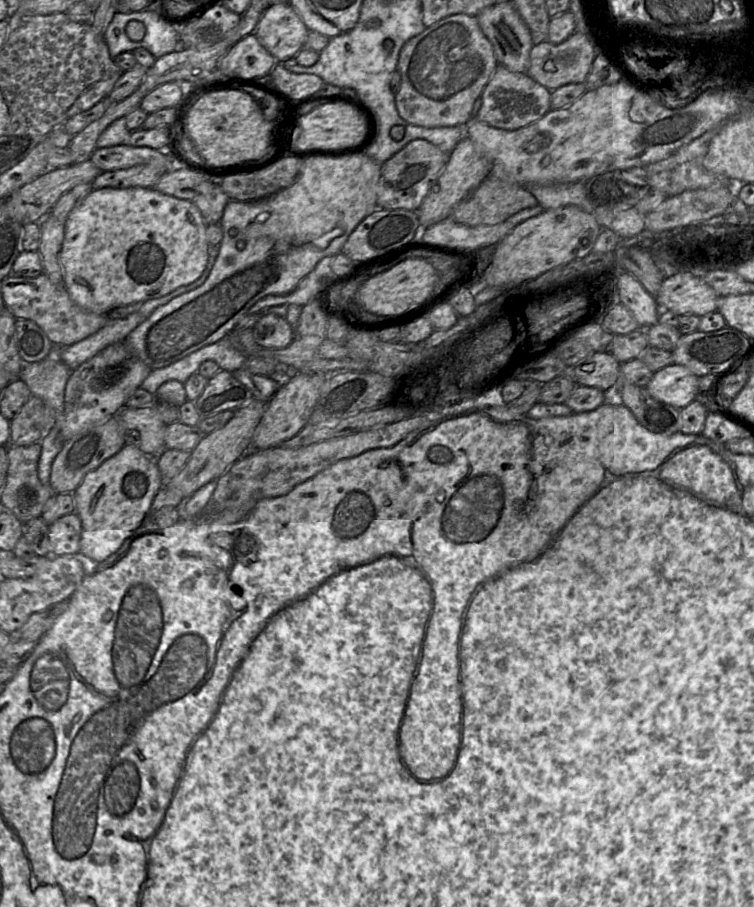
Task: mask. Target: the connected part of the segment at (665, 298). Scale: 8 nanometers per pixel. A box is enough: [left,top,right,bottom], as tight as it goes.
[656,270,720,317]

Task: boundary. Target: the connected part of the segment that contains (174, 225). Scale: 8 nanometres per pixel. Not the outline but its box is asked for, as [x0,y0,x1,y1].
[59,188,208,314]

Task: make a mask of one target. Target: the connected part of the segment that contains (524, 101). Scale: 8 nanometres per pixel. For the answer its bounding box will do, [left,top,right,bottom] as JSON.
[476,64,551,130]

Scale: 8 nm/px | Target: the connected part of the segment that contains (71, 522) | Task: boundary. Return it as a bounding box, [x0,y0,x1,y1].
[48,513,81,556]

